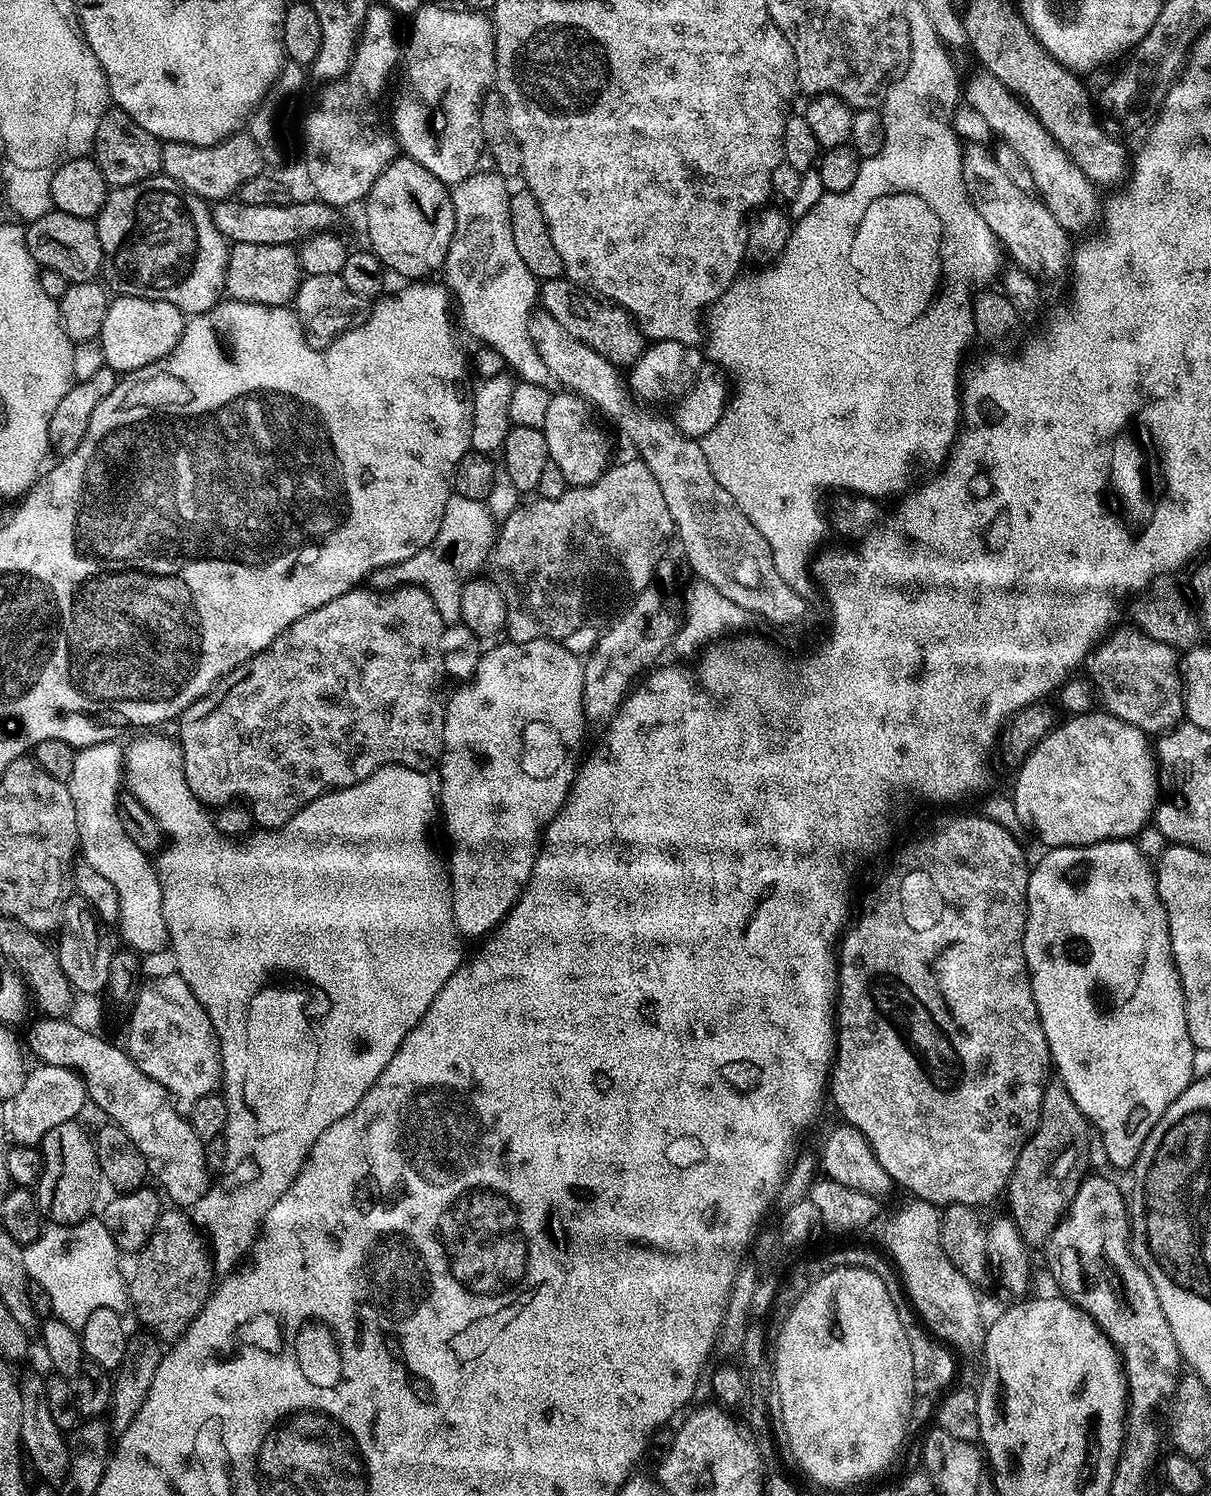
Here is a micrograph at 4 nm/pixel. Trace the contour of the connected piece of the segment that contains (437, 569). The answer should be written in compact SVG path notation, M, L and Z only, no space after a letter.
M453 494L446 502L444 517L438 526L434 542L418 550L414 558L406 558L406 562L391 564L372 573L371 587L391 590L401 586L423 586L438 606L438 614L444 619L445 625L457 623L460 620L462 590L479 573L476 571L485 567L488 554L492 551L492 543L496 541L497 531L497 521L485 501Z

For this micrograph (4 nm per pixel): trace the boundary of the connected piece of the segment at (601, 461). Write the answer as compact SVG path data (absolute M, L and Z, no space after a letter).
M567 390L557 391L546 409L543 429L548 458L555 462L562 474L566 474L569 485L593 484L610 466L608 436L596 425L595 419L588 401Z

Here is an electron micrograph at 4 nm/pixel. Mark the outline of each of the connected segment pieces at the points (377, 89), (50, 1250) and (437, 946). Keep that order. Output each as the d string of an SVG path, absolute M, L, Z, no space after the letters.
M383 2L373 3L367 10L364 21L360 26L360 33L356 37L356 49L352 54L352 61L348 66L348 71L344 73L335 82L328 82L323 85L324 88L320 92L320 97L316 100L316 105L308 112L308 117L304 120L304 164L308 167L308 180L312 183L315 199L321 200L323 204L332 205L333 209L340 210L347 204L359 205L361 201L367 197L369 190L374 186L376 179L382 174L382 170L386 170L386 166L392 163L393 160L397 159L398 156L398 141L391 131L380 121L380 99L384 96L384 87L388 84L388 79L392 76L392 71L398 68L398 65L402 60L402 44L396 41L396 20L397 17L394 15L392 9L388 8Z
M89 1218L77 1224L52 1224L41 1231L37 1240L24 1248L24 1265L29 1281L42 1286L42 1290L50 1294L52 1316L77 1330L84 1325L86 1318L90 1318L90 1314L94 1314L94 1310L105 1308L123 1313L124 1307L129 1307L128 1285L126 1276L120 1273L120 1260L122 1253L114 1246L110 1230L104 1228L103 1219L100 1218Z
M140 734L137 740L128 744L124 752L124 768L128 773L124 780L127 791L132 792L138 800L157 820L167 846L161 847L156 860L156 874L152 870L149 853L143 852L134 846L125 831L122 830L118 816L115 814L115 802L118 797L120 784L120 748L119 743L92 744L89 748L79 749L74 758L73 774L67 782L70 798L74 798L74 814L78 818L78 834L80 835L79 851L82 853L83 863L94 866L110 886L114 886L118 894L120 918L118 929L120 936L125 940L127 947L145 957L160 952L167 946L168 940L172 943L172 952L176 962L177 975L183 978L199 1004L206 1010L211 1025L216 1031L216 1039L220 1042L220 1067L222 1069L222 1095L226 1102L228 1117L224 1127L226 1146L226 1160L223 1168L218 1172L221 1180L211 1185L208 1192L198 1202L192 1205L190 1215L197 1228L204 1233L210 1251L214 1257L214 1264L221 1273L227 1274L235 1269L238 1262L247 1257L253 1241L260 1230L264 1215L282 1198L282 1194L292 1185L292 1180L300 1167L307 1160L314 1142L338 1118L346 1118L358 1102L362 1102L362 1094L370 1090L370 1086L386 1070L390 1058L398 1046L406 1038L406 1034L416 1026L422 1014L430 1006L442 988L460 968L460 931L454 926L451 914L452 889L448 887L448 878L445 865L432 853L428 845L428 827L432 824L432 815L438 812L438 796L434 791L434 784L428 781L429 777L422 772L415 772L406 766L387 764L380 768L370 778L358 782L349 788L334 788L314 798L305 808L298 810L290 822L281 828L271 830L256 830L243 838L225 836L216 825L213 813L190 790L184 773L184 755L180 753L180 745L175 739L160 734Z

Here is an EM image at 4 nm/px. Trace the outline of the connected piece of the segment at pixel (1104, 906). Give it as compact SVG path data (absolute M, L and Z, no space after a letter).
M1131 839L1104 840L1101 844L1088 844L1084 848L1048 848L1040 861L1031 865L1028 873L1028 913L1024 927L1024 957L1036 1009L1046 1034L1048 1049L1052 1055L1055 1075L1070 1090L1070 1098L1082 1110L1089 1125L1100 1135L1104 1156L1116 1168L1131 1169L1135 1164L1150 1130L1166 1114L1169 1106L1192 1085L1194 1079L1195 1046L1186 1026L1186 1002L1180 975L1172 957L1166 910L1158 894L1156 874L1150 860L1139 852L1139 846Z

